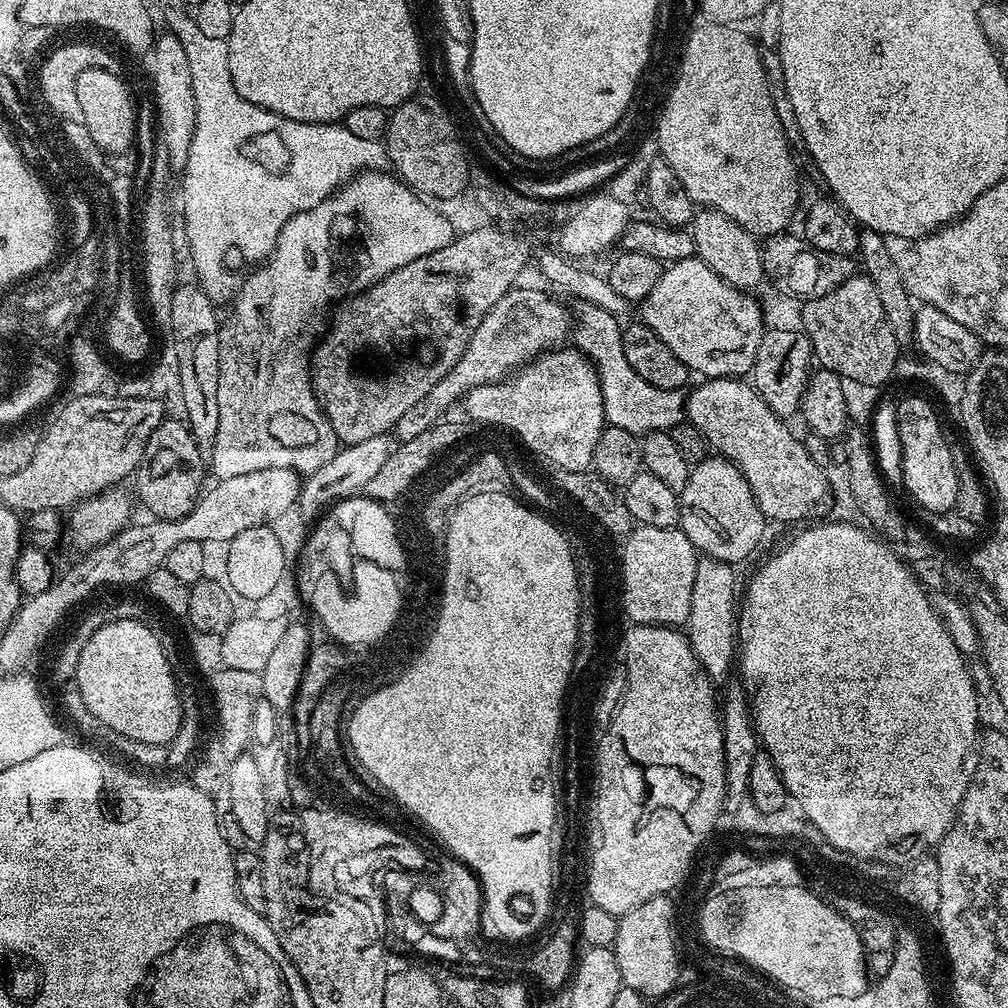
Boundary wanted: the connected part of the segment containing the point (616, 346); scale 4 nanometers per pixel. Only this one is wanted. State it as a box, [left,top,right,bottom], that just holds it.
[570,301,686,437]

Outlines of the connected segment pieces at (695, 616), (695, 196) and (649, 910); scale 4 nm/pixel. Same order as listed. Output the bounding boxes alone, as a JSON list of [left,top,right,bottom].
[[686,555,738,682],[654,29,800,238],[614,896,676,1002]]

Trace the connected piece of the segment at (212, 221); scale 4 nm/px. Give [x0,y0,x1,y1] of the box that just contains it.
[167,12,388,280]

